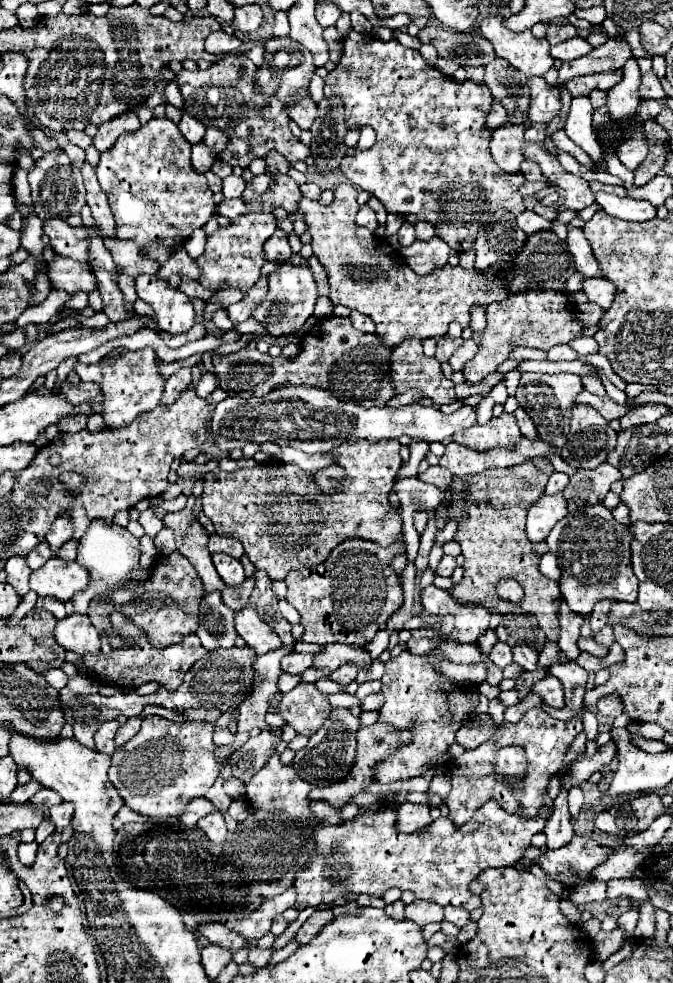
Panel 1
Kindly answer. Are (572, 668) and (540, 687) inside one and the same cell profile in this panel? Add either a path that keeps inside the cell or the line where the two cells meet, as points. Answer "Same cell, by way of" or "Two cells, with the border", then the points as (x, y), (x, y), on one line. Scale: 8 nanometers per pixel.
Two cells, with the border (543, 701), (544, 704), (548, 704), (548, 706), (555, 709), (565, 708), (563, 686), (550, 672)

